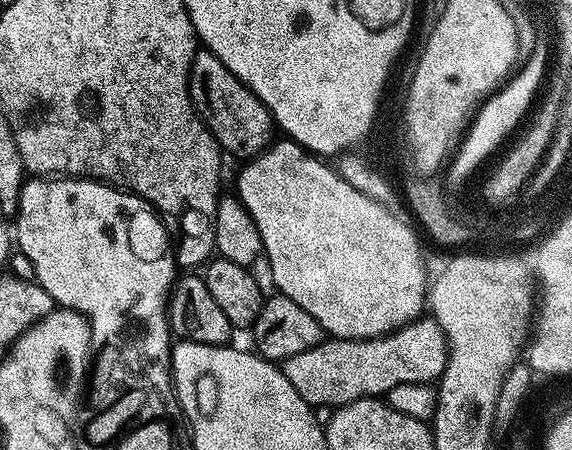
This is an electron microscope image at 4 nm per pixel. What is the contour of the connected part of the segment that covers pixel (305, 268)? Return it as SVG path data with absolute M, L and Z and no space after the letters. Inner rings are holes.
M279 138L271 142L266 150L241 164L242 172L238 175L238 188L236 188L238 200L242 202L252 221L256 221L256 229L260 231L264 263L270 266L270 279L274 282L273 290L277 294L296 301L296 305L300 305L304 313L312 313L312 317L316 317L323 332L335 339L374 339L378 335L387 335L389 331L396 331L404 324L419 318L428 303L428 275L426 279L426 267L422 264L422 251L418 248L418 239L392 212L385 211L376 200L369 199L366 196L369 194L365 190L348 185L339 177L337 170L326 163L329 162L305 151L293 139Z

